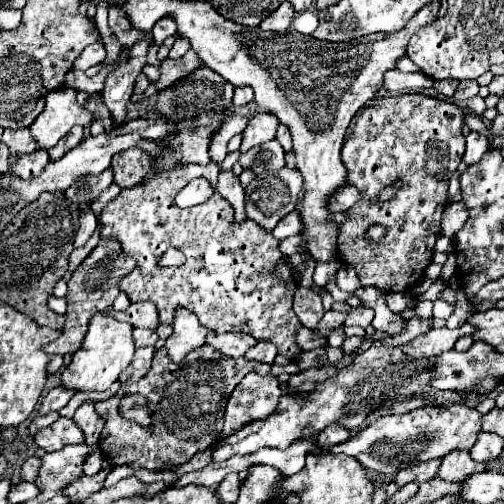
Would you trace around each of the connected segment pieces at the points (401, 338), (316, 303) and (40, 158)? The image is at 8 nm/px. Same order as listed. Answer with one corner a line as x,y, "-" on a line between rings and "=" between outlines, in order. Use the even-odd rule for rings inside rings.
414,317
414,319
406,321
406,329
404,329
400,335
390,337
390,335
386,335
386,333
382,333
382,331
376,331
376,337
374,337
374,339
364,339
364,343
362,343
360,351
368,349
368,347
372,345
372,341
376,341
376,339
382,339
386,345
404,345
404,343
412,341
414,337
418,337
418,335
422,335
422,333
426,333
428,329
430,329
430,323
428,323
428,321
420,321
420,319
416,319
416,317
=
298,287
294,293
294,313
298,315
304,327
316,329
316,325
324,315
320,295
310,287
=
36,149
34,153
30,155
24,155
12,169
12,173
16,173
18,177
22,179
32,179
36,177
38,173
42,173
44,165
50,161
50,155
46,149

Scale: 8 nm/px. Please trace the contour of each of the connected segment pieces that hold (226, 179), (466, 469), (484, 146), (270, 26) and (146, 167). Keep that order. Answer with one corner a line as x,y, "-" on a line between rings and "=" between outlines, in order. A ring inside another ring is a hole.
220,171
218,191
222,195
226,195
226,199
230,201
230,205
234,207
234,211
236,211
234,221
246,219
246,215
244,215
244,187
242,187
240,179
232,171
=
454,451
440,459
440,469
438,469
436,477
444,479
444,481
462,481
466,475
480,473
484,469
486,469
486,465
474,461
468,451
=
470,133
466,137
466,153
464,153
464,163
466,165
474,165
482,159
482,155
488,151
488,137
478,135
478,133
=
284,1
274,13
270,13
262,23
260,23
260,29
264,31
276,31
276,33
284,33
290,23
292,23
292,17
294,17
294,9
288,1
=
138,147
126,149
126,153
118,153
118,157
114,157
110,165
110,169
114,171
114,183
122,189
138,185
142,177
150,173
152,163
154,159

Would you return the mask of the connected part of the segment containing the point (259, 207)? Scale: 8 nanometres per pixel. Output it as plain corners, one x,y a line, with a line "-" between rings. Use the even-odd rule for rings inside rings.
284,165
278,173
262,173
262,177
254,177
246,187
246,215
248,219
260,223
266,229
274,229
276,223
296,209
296,199
302,189
302,173
298,169

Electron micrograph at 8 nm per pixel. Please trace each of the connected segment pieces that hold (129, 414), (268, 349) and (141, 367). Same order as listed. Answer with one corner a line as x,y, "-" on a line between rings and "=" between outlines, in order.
124,395
120,399
120,415
142,427
152,425
150,413
148,413
148,401
142,395
=
258,341
254,345
254,349
248,349
244,355
248,361
264,361
264,363
272,363
276,357
276,349
274,343
270,341
=
140,347
140,349
136,349
132,363
120,375
120,381
128,381
128,379
132,381
132,379
140,379
142,375
146,375
146,371
150,369
152,353
154,353
154,347

